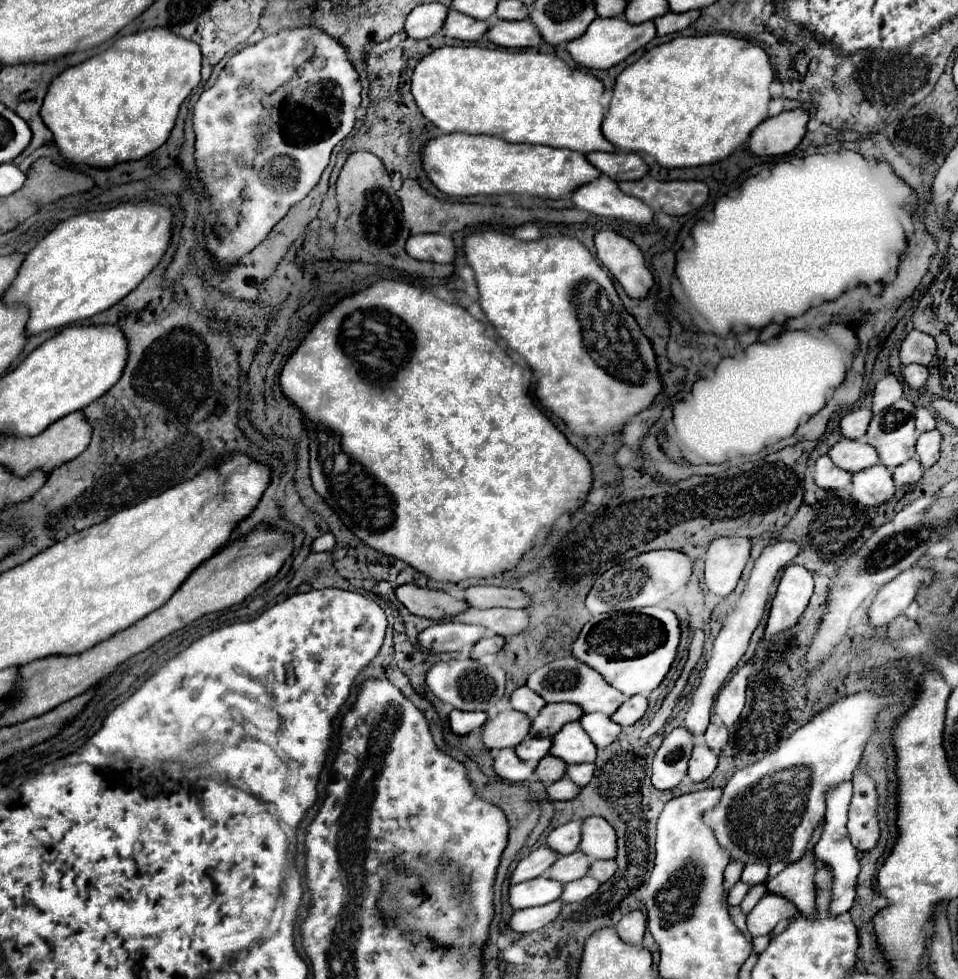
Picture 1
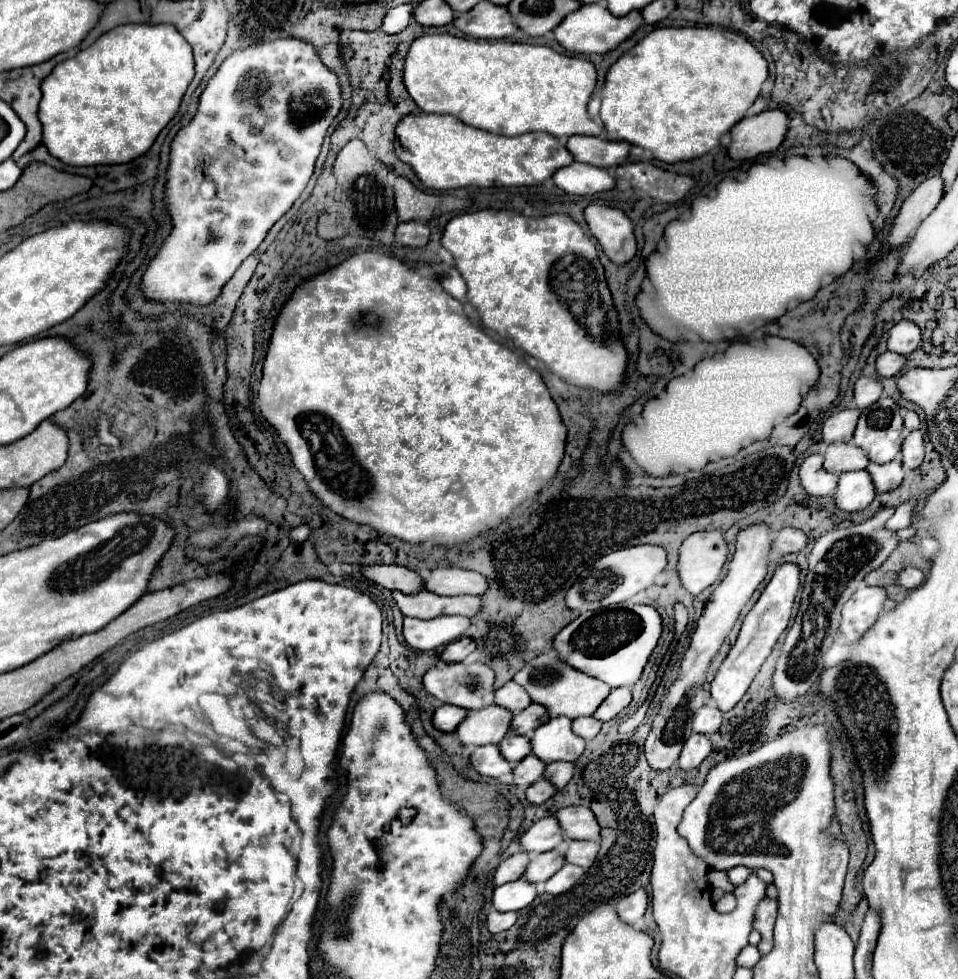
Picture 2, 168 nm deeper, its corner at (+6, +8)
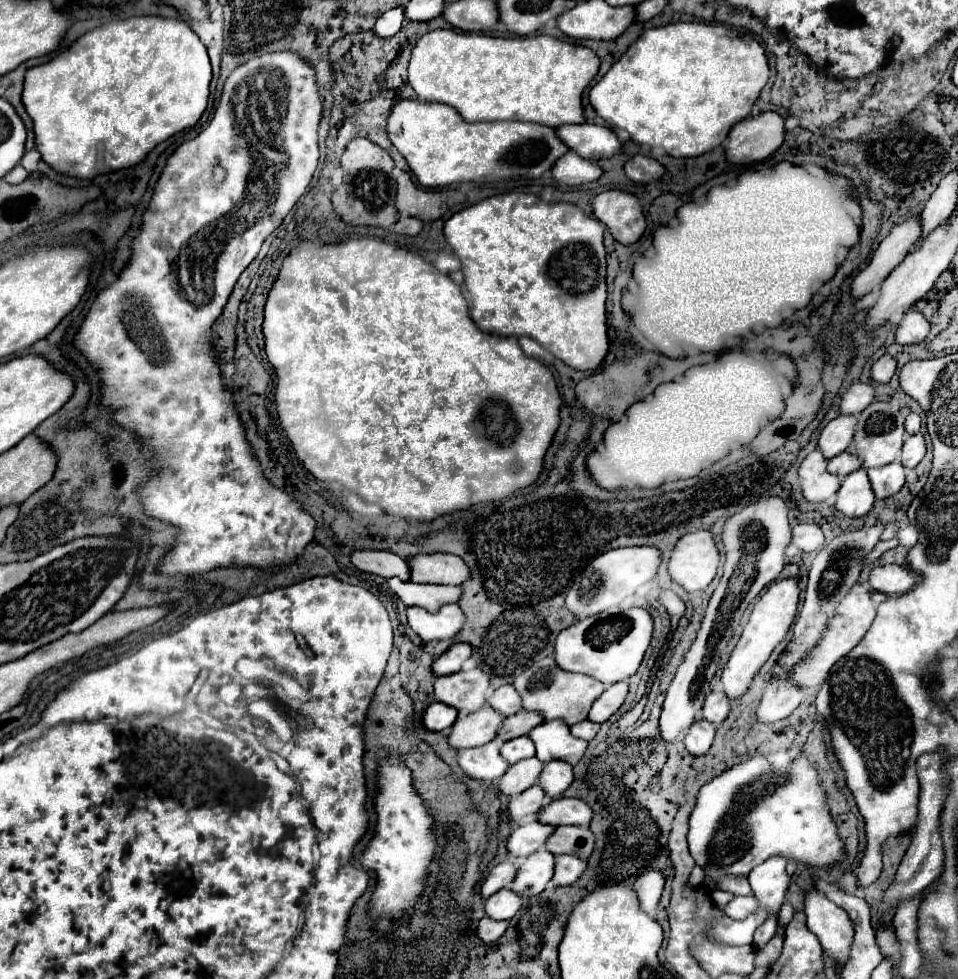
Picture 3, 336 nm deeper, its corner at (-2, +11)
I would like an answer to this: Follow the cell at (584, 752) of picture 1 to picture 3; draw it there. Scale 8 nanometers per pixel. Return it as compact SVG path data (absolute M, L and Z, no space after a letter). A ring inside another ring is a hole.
M564 720L542 722L540 726L532 728L528 736L536 744L536 758L542 762L564 760L574 766L584 756L588 746L586 740L570 736L570 726Z

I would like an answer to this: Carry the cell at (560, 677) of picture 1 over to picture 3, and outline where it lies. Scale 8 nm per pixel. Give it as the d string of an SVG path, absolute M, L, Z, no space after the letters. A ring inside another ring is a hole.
M546 656L544 660L538 660L532 666L528 666L514 680L514 688L520 692L522 706L526 710L538 710L538 712L544 714L546 720L560 718L568 726L572 726L572 724L582 722L582 720L588 718L588 712L590 712L594 700L598 700L598 696L606 690L606 684L594 680L592 676L566 672L566 670L558 668L554 656Z

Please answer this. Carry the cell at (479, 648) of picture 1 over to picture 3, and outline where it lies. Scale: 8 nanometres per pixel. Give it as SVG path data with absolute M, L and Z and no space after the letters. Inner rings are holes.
M454 644L432 664L432 670L436 676L452 674L454 670L462 668L462 664L470 658L470 654L472 654L470 644Z

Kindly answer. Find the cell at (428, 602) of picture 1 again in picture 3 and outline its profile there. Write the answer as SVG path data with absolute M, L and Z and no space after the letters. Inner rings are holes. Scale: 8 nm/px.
M358 550L350 556L352 564L362 570L362 572L370 572L382 578L400 578L402 582L410 580L410 564L392 554L392 552L380 552L380 550Z

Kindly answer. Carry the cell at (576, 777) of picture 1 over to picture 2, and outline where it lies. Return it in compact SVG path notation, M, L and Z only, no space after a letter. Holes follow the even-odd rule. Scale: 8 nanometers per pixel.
M550 763L546 765L544 777L556 787L562 789L574 775L574 763Z

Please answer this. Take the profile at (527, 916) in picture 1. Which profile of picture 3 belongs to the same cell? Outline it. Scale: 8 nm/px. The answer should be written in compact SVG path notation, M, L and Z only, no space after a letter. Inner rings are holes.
M484 916L478 924L478 936L484 942L494 942L502 936L502 932L506 932L510 920L490 920L488 916Z

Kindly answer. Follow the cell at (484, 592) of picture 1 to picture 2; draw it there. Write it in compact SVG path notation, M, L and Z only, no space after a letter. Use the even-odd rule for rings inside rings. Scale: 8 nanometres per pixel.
M448 567L434 569L428 579L424 579L424 589L438 595L480 595L486 591L486 579L476 571Z

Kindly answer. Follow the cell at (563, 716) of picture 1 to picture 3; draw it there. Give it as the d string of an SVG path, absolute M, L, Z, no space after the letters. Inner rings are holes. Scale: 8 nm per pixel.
M518 712L514 716L508 716L502 724L502 728L498 730L498 738L502 738L504 742L506 740L512 740L512 738L518 738L518 736L524 736L528 734L534 726L542 724L542 714L540 712Z

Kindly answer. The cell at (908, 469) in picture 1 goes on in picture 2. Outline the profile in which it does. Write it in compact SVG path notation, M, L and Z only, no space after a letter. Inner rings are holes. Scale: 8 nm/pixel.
M894 459L886 465L878 465L878 463L868 463L866 471L870 473L872 477L872 483L874 483L874 489L876 493L886 493L890 489L896 489L902 479L904 479L904 469L902 469L902 461L900 459Z

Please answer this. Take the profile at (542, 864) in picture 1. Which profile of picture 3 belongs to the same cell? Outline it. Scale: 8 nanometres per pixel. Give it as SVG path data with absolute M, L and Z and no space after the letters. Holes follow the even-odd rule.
M502 862L496 868L492 868L488 878L482 884L482 896L488 898L494 892L498 892L500 888L510 888L516 872L518 872L518 868L514 864L510 864L510 862Z

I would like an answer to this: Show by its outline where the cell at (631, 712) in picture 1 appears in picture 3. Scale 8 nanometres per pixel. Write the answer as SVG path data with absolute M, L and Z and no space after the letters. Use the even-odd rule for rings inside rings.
M616 682L606 688L606 692L594 702L588 720L592 722L606 722L626 700L628 696L628 682Z

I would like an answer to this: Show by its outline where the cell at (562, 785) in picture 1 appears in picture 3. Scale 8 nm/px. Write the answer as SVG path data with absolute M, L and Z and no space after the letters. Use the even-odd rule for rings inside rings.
M538 786L528 788L526 792L522 792L520 796L516 796L516 798L510 800L510 804L508 804L510 818L512 818L514 822L520 822L520 820L524 820L528 814L536 814L536 812L542 808L544 798L546 798L546 794L542 792L542 788L538 788Z

